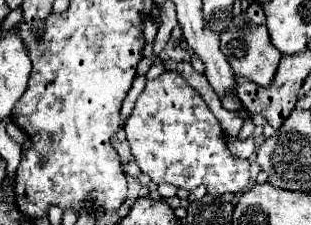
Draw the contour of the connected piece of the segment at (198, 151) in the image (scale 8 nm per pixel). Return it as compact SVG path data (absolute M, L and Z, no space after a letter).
M165 71L157 79L147 81L145 91L139 95L135 109L125 125L125 133L127 133L127 141L129 141L135 163L157 185L171 183L187 191L199 185L205 185L207 193L213 197L221 197L227 191L235 195L245 191L245 185L249 181L249 161L239 159L229 151L227 135L221 129L221 123L211 113L211 109L201 99L201 95L177 71Z

